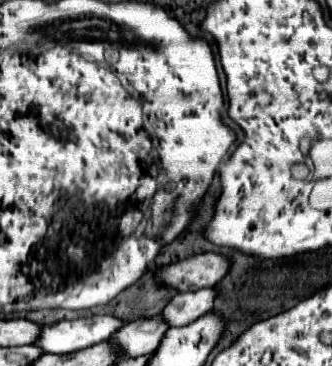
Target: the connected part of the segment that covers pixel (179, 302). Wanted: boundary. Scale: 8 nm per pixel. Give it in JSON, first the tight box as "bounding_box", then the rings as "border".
{"bounding_box":[163,288,215,326],"border":[[[215,288],[191,292],[191,294],[177,294],[171,304],[163,310],[169,326],[185,326],[189,322],[195,322],[203,314],[211,312],[213,302],[215,302]]]}

